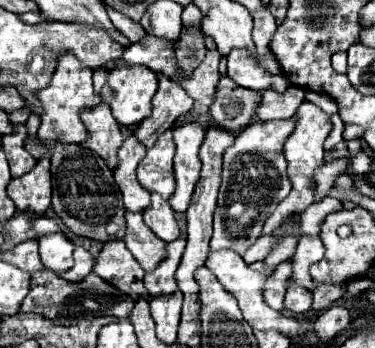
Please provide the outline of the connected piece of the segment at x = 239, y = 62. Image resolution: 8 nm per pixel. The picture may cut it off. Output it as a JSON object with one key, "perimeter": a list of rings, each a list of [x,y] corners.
{"perimeter":[[[231,51],[227,55],[227,75],[239,83],[241,87],[261,91],[261,89],[273,89],[273,91],[285,91],[289,87],[289,81],[283,75],[269,75],[267,71],[261,71],[245,51]]]}

